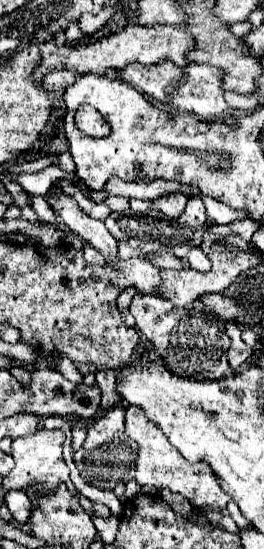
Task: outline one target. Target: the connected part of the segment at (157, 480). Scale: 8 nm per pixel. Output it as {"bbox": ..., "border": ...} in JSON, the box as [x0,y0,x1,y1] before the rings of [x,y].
{"bbox":[125,406,229,510],"border":[[[127,406],[127,416],[125,416],[125,434],[133,438],[139,444],[139,454],[137,454],[137,474],[135,480],[145,486],[155,486],[155,488],[169,488],[171,492],[183,494],[193,508],[217,508],[223,510],[229,502],[229,496],[223,492],[221,484],[217,482],[217,476],[213,476],[213,470],[205,466],[205,462],[185,462],[181,454],[171,446],[171,442],[161,434],[161,428],[155,426],[155,422],[149,422],[145,414],[137,406]]]}

